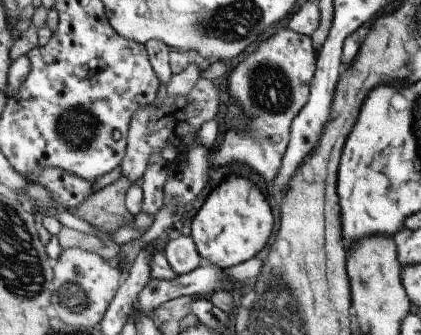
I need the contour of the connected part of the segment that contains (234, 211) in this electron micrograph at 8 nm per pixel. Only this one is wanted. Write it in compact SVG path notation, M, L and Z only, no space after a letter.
M231 174L211 191L191 223L191 237L203 264L211 263L220 268L233 268L255 258L267 245L273 231L275 217L267 196L259 187L241 174Z

